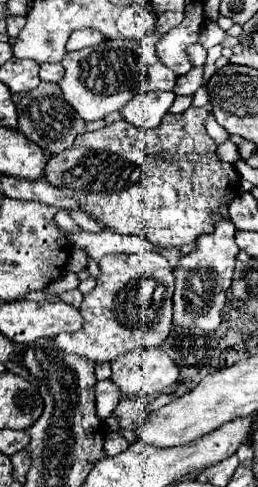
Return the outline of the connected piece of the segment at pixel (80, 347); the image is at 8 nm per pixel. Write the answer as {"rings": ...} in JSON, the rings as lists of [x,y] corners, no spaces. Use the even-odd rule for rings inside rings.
{"rings":[[[139,251],[129,255],[125,253],[105,255],[99,261],[97,285],[91,293],[83,297],[83,305],[79,307],[85,319],[83,327],[75,333],[59,333],[55,337],[55,345],[61,351],[87,357],[93,363],[113,361],[121,353],[133,351],[139,345],[159,345],[169,335],[169,329],[171,329],[173,285],[175,285],[175,277],[167,259],[155,251]],[[145,279],[155,281],[157,287],[151,295],[149,305],[141,309],[137,305],[137,295]],[[129,303],[133,303],[133,309],[129,309]]]}

